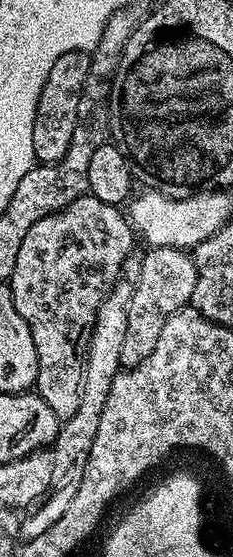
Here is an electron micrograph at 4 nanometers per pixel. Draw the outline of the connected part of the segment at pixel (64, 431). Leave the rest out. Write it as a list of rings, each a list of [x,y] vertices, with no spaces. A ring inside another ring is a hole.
[[[132,254],[122,266],[122,276],[109,292],[109,296],[101,302],[100,311],[97,312],[96,324],[86,350],[85,364],[82,370],[81,394],[79,407],[70,420],[64,422],[58,430],[57,436],[51,445],[52,479],[49,492],[45,498],[32,506],[19,521],[19,537],[30,541],[36,536],[43,535],[68,510],[69,504],[76,496],[83,480],[84,468],[87,467],[88,456],[91,455],[92,443],[96,438],[97,429],[100,428],[101,413],[108,402],[109,389],[115,376],[122,368],[120,360],[121,345],[124,344],[125,329],[128,326],[127,308],[134,282],[139,276],[141,257]]]

